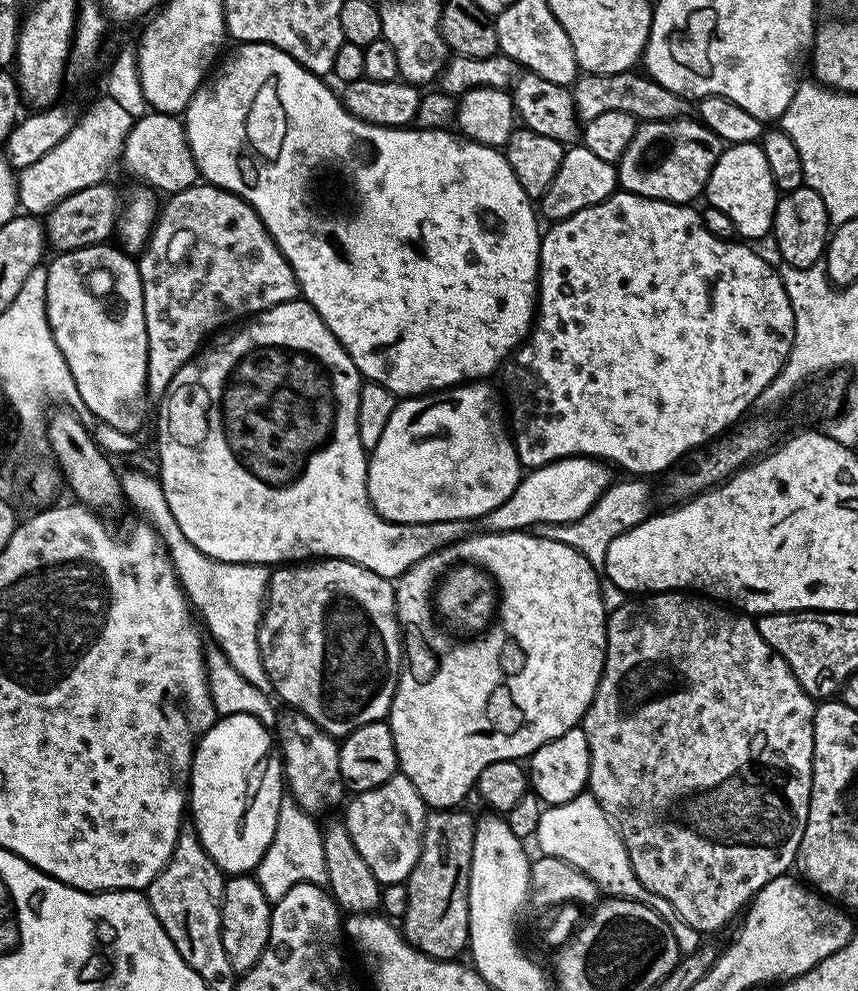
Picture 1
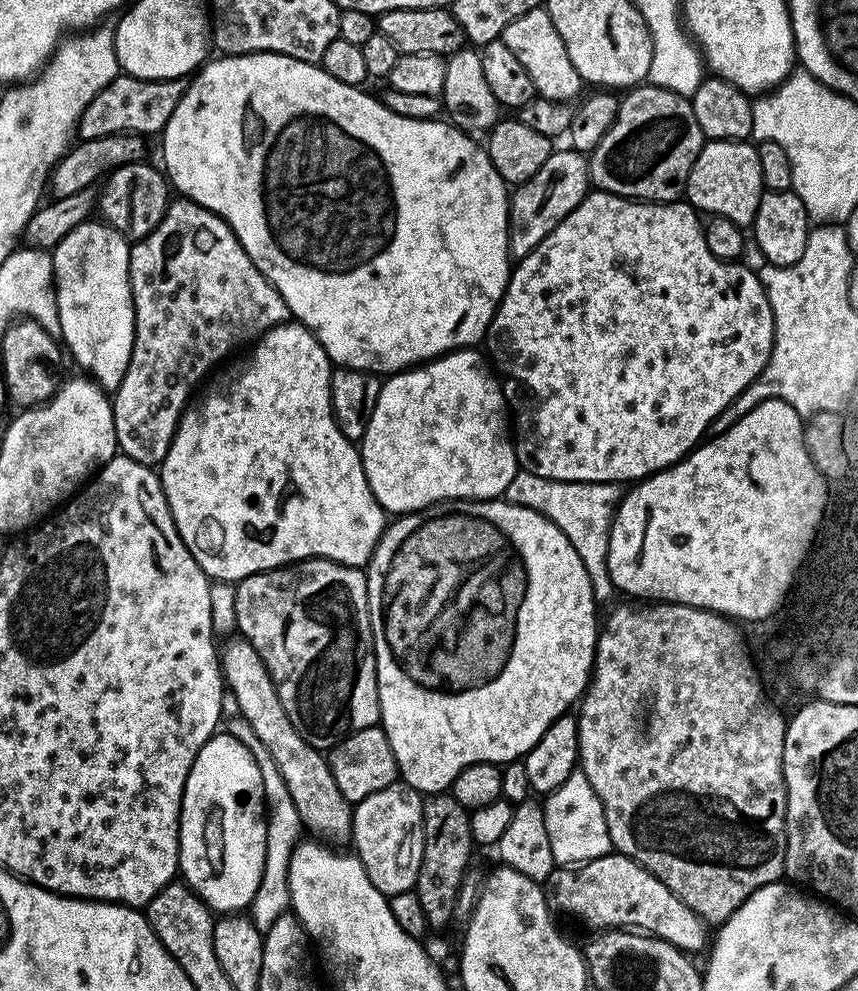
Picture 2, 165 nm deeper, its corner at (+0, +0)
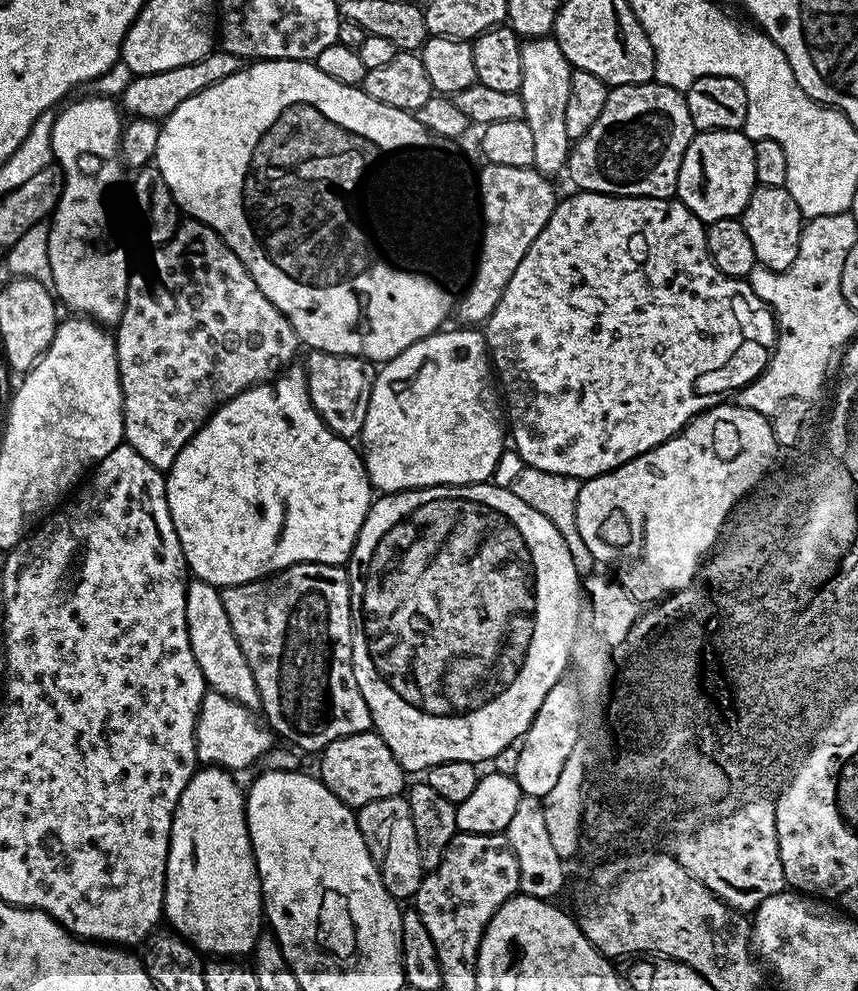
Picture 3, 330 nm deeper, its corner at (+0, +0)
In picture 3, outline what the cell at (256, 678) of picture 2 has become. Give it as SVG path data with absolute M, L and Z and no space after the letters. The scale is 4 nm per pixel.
M193 579L187 585L187 590L188 633L191 636L191 646L198 666L202 666L205 685L217 696L224 696L227 700L237 700L243 708L249 710L259 709L261 705L258 682L254 678L254 670L250 670L250 662L246 658L246 654L230 626L230 618L226 614L226 606L222 606L221 589L217 588L215 584L207 584L204 580Z

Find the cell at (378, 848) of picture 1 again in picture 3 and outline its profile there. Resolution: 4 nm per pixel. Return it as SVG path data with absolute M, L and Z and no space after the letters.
M399 795L370 802L358 809L356 821L372 855L372 861L380 869L380 877L386 890L397 902L411 901L415 897L426 869L420 861L420 847L414 828L414 818L410 814L407 799Z

